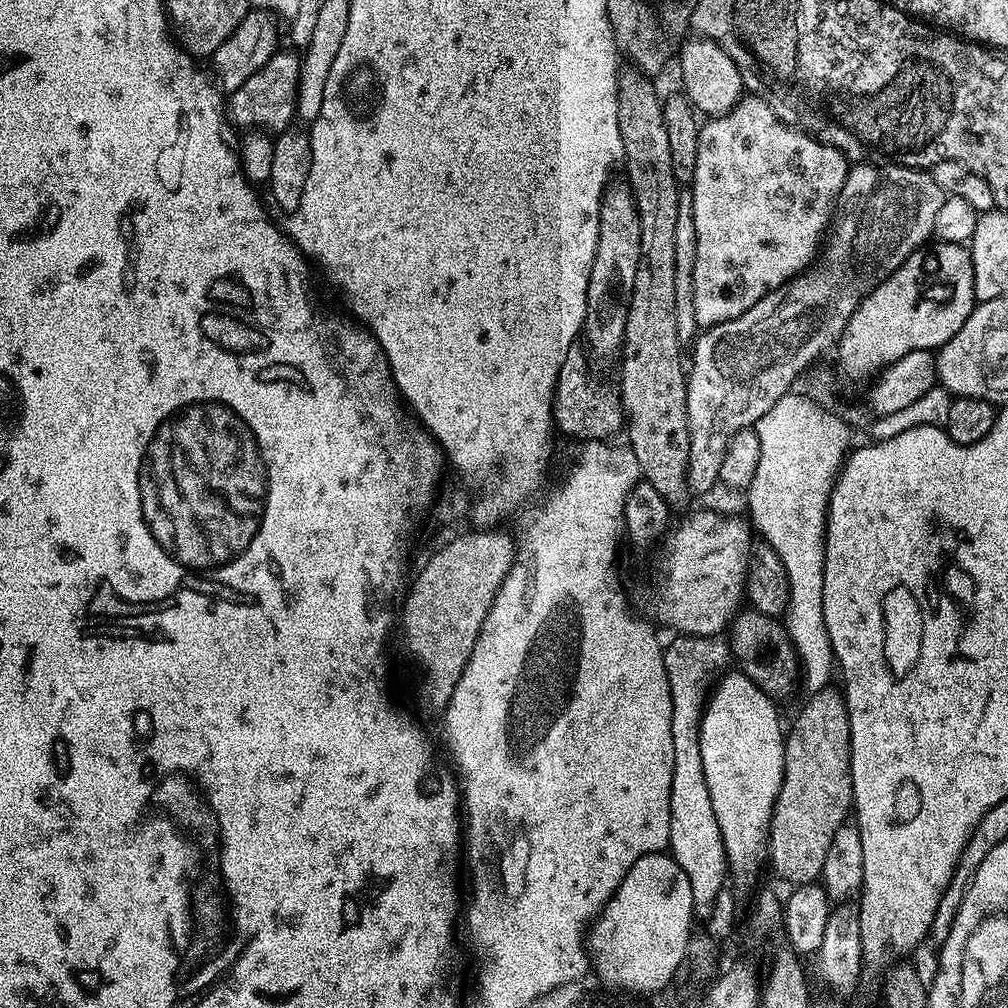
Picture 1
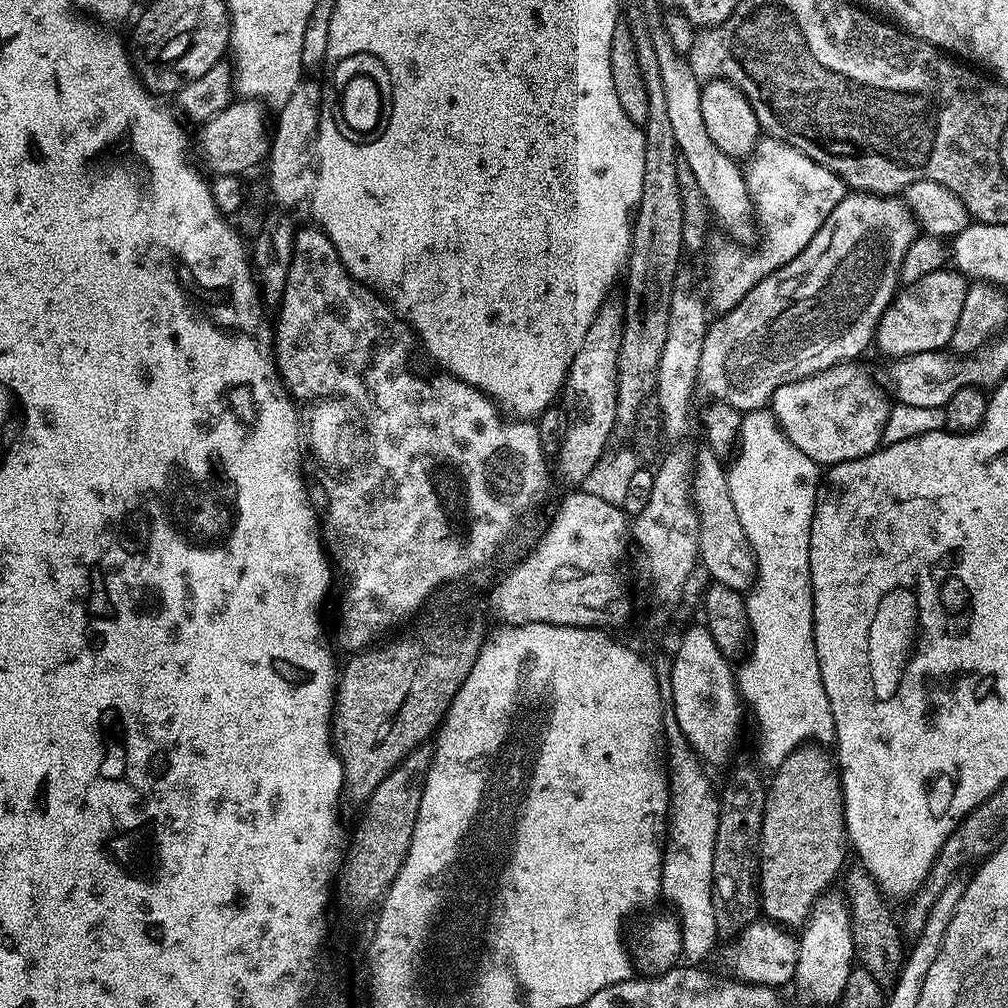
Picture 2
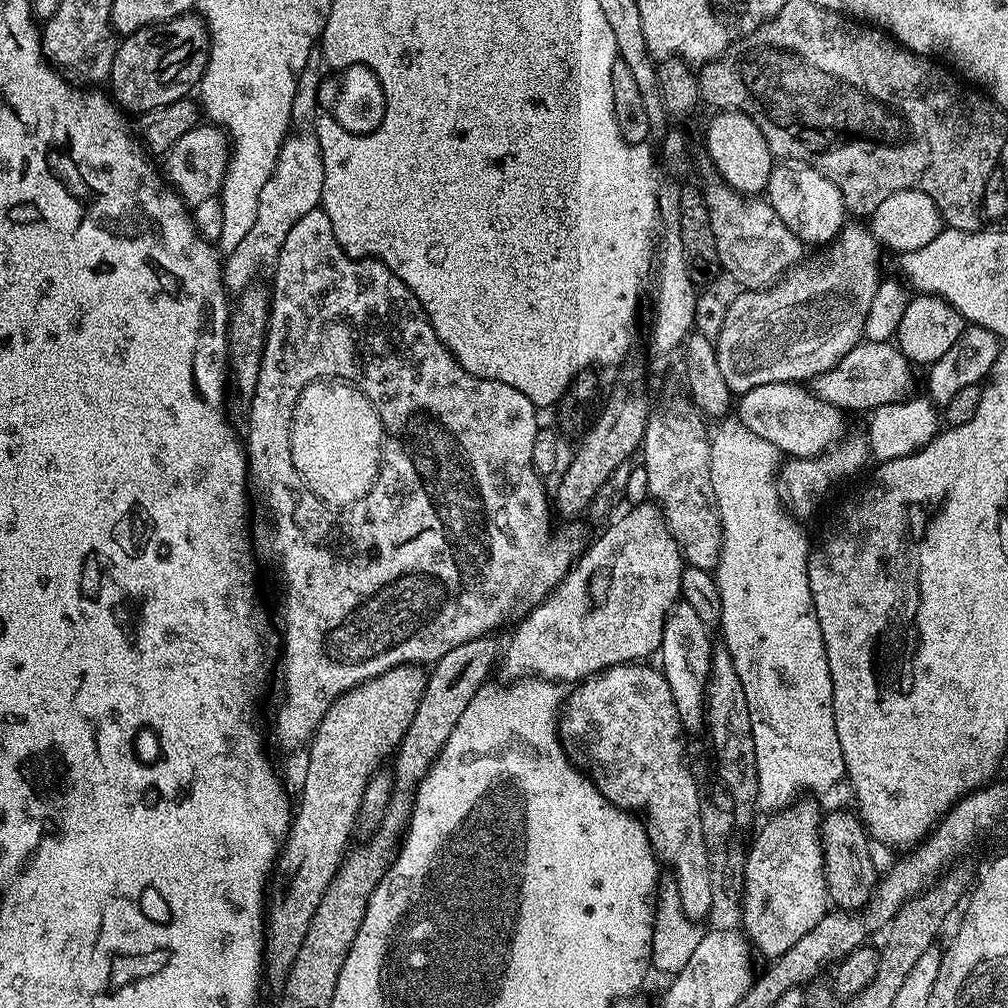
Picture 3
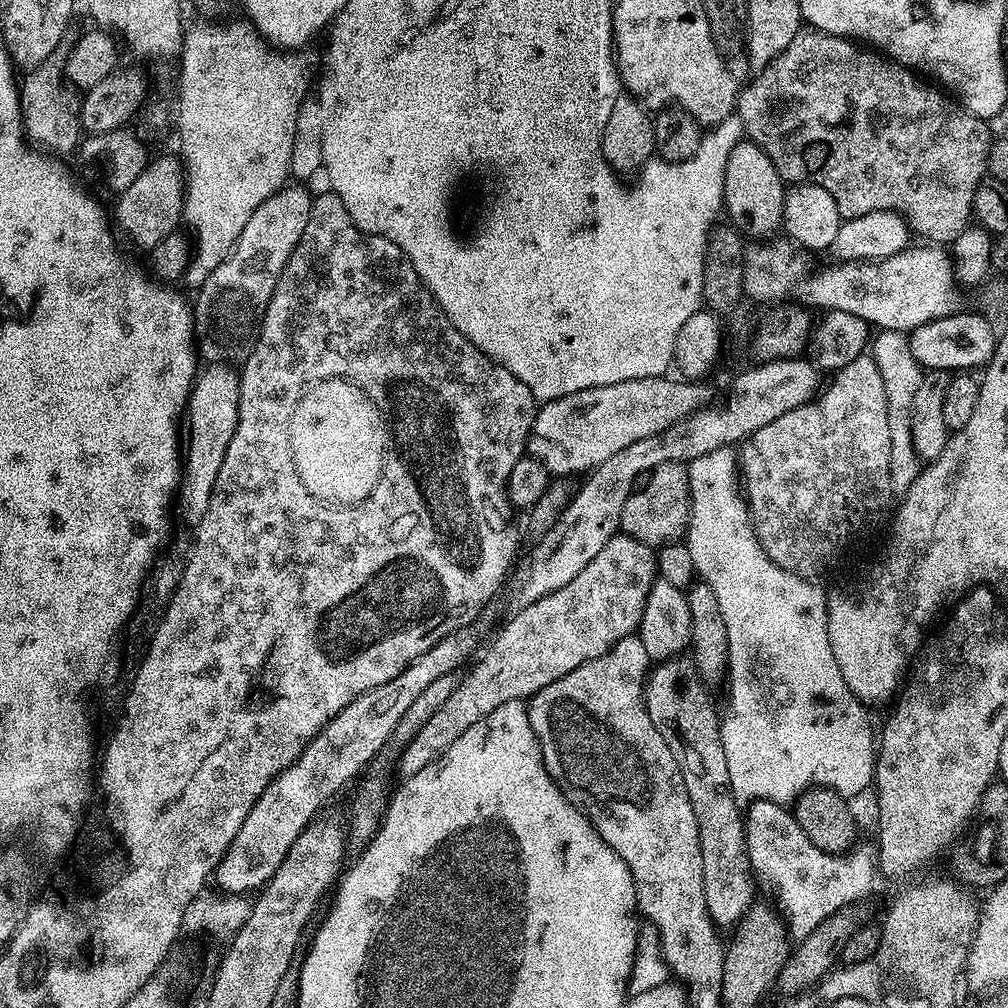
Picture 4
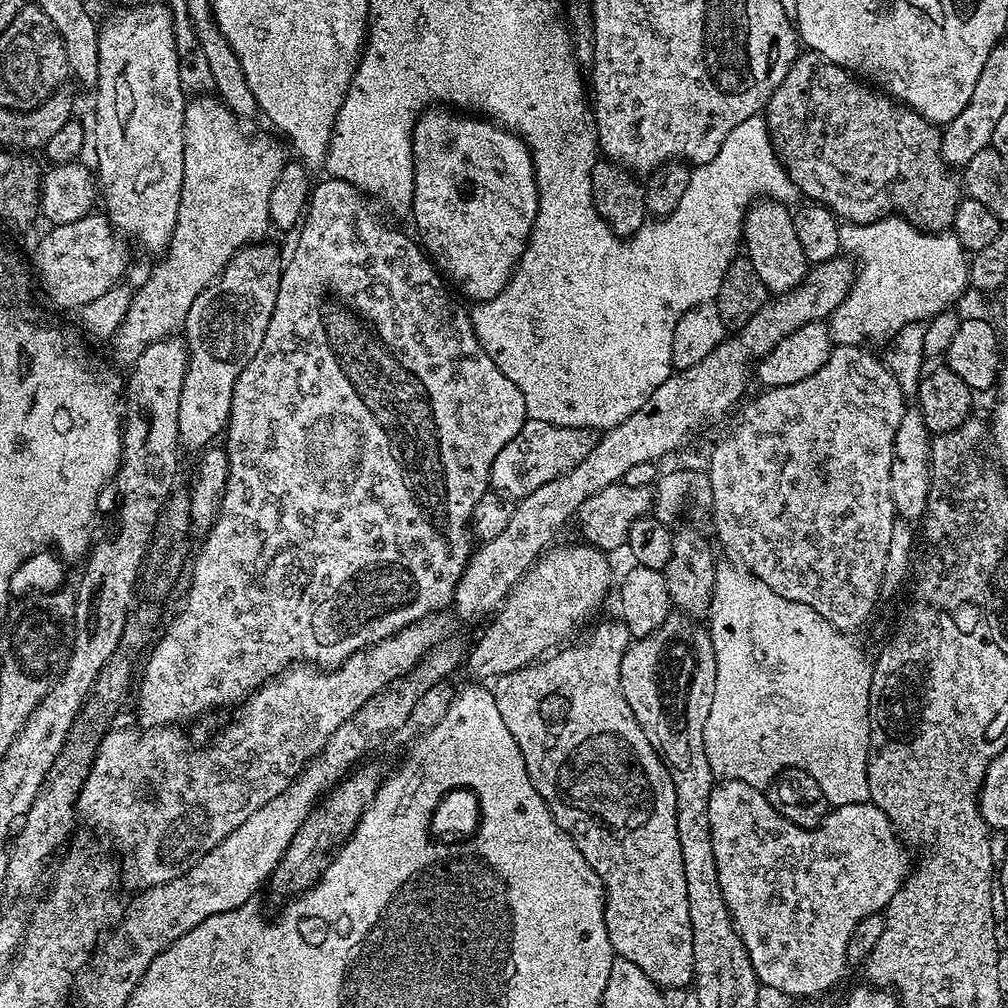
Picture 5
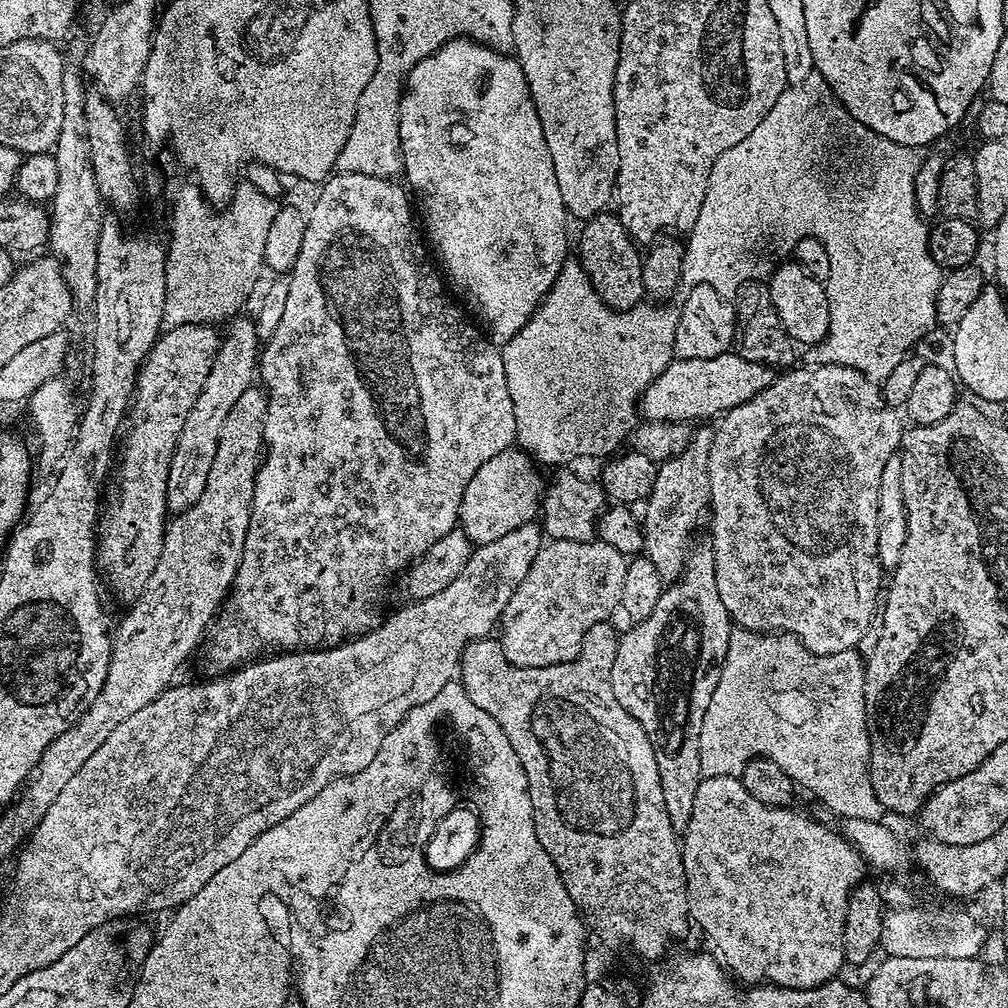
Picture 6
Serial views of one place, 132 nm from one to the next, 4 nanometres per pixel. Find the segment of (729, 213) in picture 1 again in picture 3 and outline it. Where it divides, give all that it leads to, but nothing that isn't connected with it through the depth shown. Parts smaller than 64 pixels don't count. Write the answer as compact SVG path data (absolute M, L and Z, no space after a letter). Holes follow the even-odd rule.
M773 167L768 179L766 199L774 206L778 218L782 218L782 222L786 222L789 230L808 246L827 245L835 240L846 223L846 209L842 202L842 194L838 194L838 188L828 178L822 178L822 174L818 174L812 168Z

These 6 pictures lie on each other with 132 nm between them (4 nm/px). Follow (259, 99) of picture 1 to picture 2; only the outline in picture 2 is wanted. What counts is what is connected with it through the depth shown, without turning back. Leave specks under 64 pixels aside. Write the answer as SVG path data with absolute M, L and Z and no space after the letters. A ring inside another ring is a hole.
M236 98L226 106L226 110L214 114L214 118L203 121L204 133L200 136L200 144L204 147L204 156L208 159L209 166L213 168L213 173L245 174L244 172L258 167L259 164L261 167L267 161L270 147L270 116L268 120L268 116L264 111L266 111L265 105L259 100Z

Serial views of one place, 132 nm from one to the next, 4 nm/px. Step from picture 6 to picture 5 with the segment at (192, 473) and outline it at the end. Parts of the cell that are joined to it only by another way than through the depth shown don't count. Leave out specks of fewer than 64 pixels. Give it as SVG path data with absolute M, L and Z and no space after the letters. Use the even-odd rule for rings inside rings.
M264 243L235 252L214 287L198 294L190 314L186 314L182 336L188 349L188 369L182 402L178 402L181 449L199 453L227 429L238 374L246 370L250 358L258 354L262 338L266 338L266 326L270 326L274 302L278 302L282 257L276 244Z

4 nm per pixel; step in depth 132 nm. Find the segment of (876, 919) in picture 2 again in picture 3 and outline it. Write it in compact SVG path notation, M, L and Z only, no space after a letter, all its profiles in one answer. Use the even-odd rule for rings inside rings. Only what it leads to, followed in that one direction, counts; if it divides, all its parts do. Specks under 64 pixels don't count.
M825 811L820 822L820 841L824 851L824 872L829 901L840 910L863 909L878 883L876 860L868 849L870 837L864 827L864 821L855 811Z

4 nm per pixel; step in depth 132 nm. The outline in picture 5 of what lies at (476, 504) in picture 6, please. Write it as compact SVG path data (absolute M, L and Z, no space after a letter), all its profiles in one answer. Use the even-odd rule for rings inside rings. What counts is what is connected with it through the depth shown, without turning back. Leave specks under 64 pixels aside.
M527 419L522 430L518 430L518 434L514 434L514 438L510 438L502 450L498 450L498 458L494 458L492 467L491 487L508 498L534 494L538 486L554 482L554 478L566 474L566 470L574 470L574 466L578 466L578 462L590 454L597 439L597 433L590 428L567 428Z

